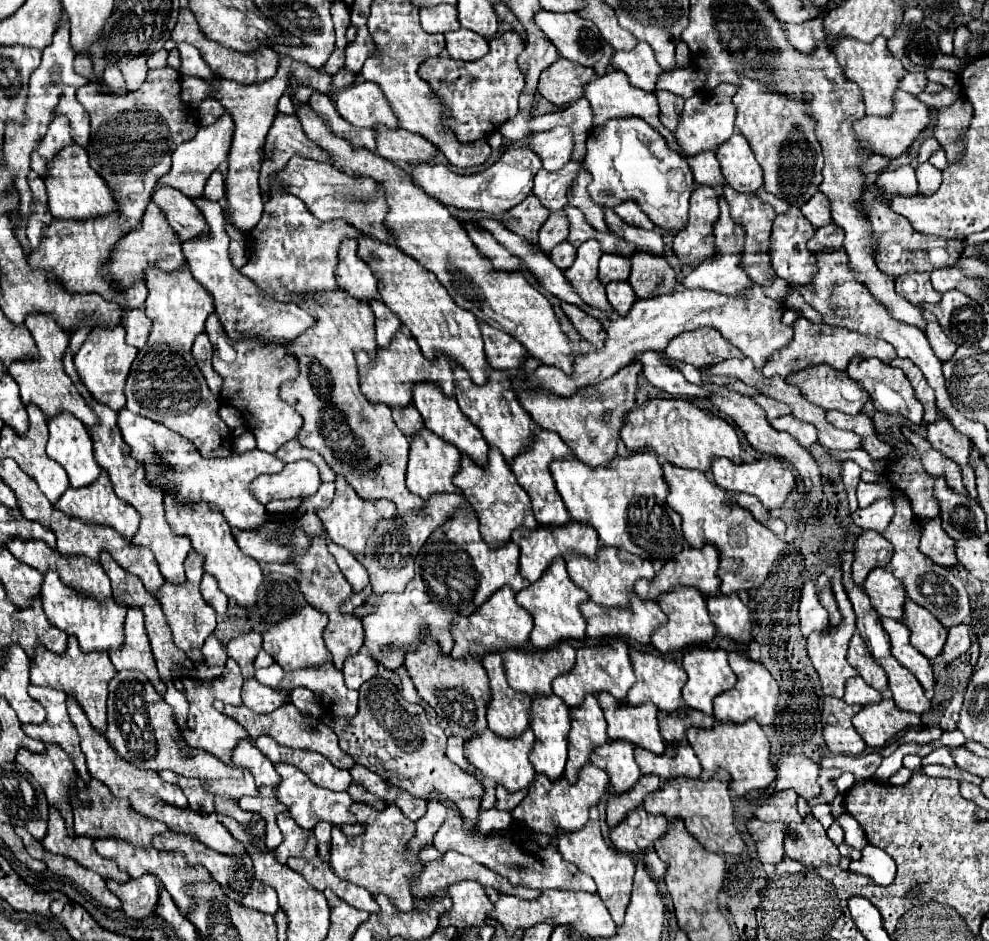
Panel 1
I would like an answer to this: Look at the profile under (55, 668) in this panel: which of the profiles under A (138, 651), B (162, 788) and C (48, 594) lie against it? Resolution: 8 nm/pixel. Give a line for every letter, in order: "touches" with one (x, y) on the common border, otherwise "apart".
A: touches (111, 662)
B: touches (85, 714)
C: touches (82, 650)

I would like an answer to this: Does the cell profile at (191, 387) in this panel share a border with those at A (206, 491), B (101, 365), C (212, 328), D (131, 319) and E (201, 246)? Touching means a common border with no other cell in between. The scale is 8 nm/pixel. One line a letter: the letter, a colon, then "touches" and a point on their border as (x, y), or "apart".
A: touches (177, 432)
B: touches (127, 377)
C: touches (206, 320)
D: touches (150, 328)
E: touches (202, 287)

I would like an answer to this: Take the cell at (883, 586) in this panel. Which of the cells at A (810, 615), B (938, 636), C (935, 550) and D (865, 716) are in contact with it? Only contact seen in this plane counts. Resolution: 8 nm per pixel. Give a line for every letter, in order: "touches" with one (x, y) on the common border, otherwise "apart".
A: apart
B: touches (904, 609)
C: apart
D: apart

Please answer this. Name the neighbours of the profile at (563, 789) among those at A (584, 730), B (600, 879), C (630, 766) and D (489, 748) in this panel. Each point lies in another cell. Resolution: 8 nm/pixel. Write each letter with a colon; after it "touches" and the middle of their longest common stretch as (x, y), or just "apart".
A: touches (577, 775)
B: touches (570, 832)
C: touches (608, 778)
D: touches (532, 783)

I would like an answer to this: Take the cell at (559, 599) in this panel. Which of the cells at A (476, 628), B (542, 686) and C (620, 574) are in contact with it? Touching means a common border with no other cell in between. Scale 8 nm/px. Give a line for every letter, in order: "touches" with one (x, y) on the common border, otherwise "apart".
A: touches (528, 613)
B: touches (552, 647)
C: touches (573, 581)

